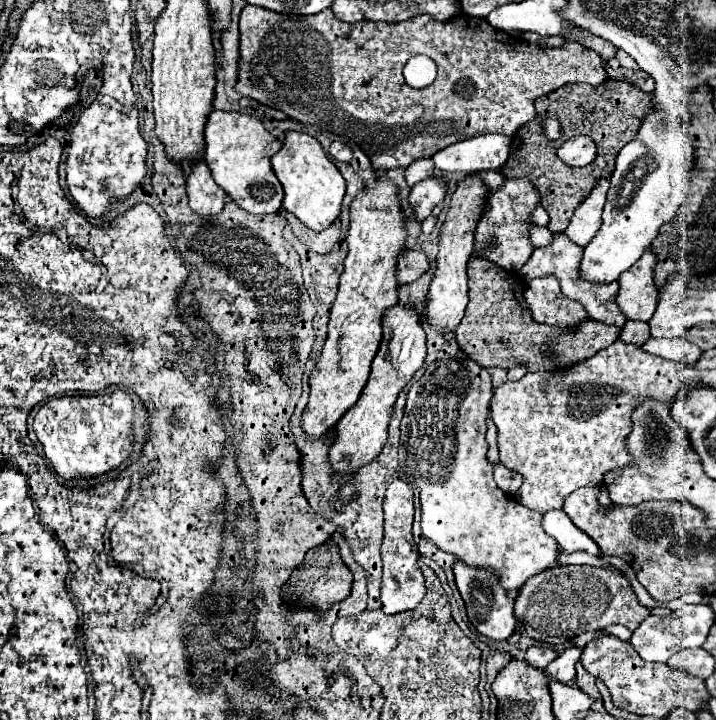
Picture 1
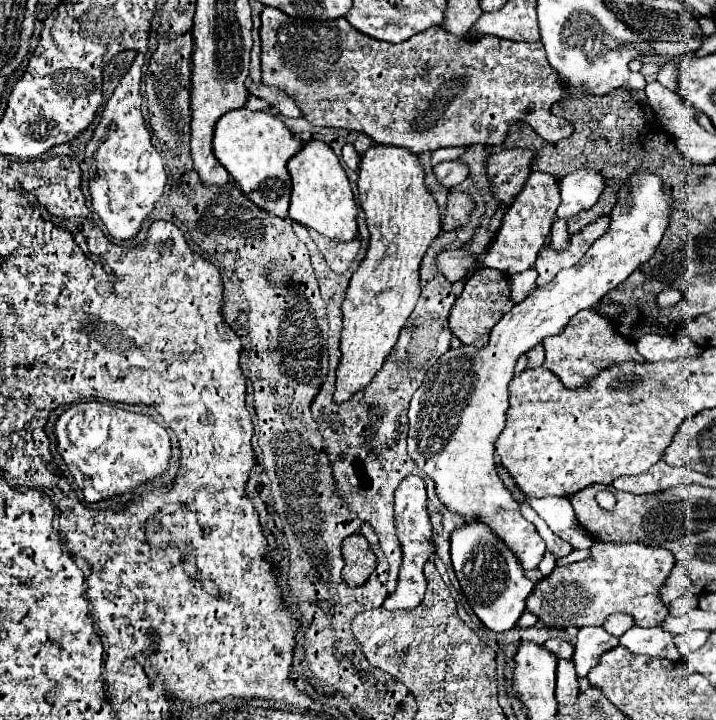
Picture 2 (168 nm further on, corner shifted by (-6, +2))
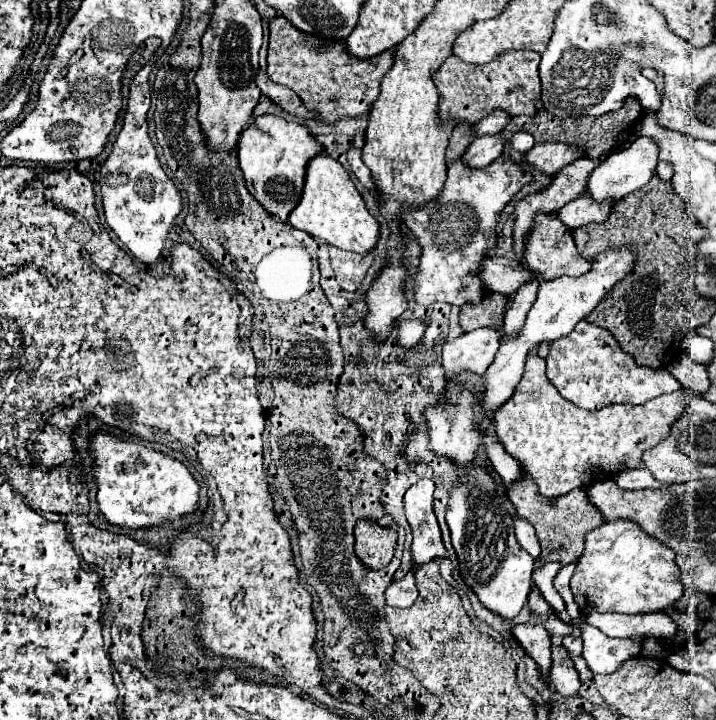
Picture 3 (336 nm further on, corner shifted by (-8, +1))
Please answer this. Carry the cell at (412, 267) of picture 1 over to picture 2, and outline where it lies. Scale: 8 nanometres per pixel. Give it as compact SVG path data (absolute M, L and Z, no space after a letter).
M441 251L435 257L435 265L439 269L439 273L443 273L451 283L471 275L479 265L477 261L467 253L467 251Z

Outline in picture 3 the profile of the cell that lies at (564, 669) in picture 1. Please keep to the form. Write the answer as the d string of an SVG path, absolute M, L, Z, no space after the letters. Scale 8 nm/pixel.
M573 616L573 620L575 620L573 626L581 630L583 658L587 660L587 666L593 674L611 674L627 658L635 658L641 652L639 640L609 638L603 632L599 632L597 628L583 624L579 620L579 616Z

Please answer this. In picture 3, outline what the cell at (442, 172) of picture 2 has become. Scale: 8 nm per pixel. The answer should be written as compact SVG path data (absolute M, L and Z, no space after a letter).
M501 134L495 136L479 136L473 140L473 144L465 150L463 162L471 168L483 168L491 164L497 156L503 154L507 140Z

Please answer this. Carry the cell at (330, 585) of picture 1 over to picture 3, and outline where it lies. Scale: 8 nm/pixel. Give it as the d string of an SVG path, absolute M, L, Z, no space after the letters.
M363 518L355 526L355 552L359 560L373 568L385 568L395 552L397 532L393 528L383 528L371 518Z

